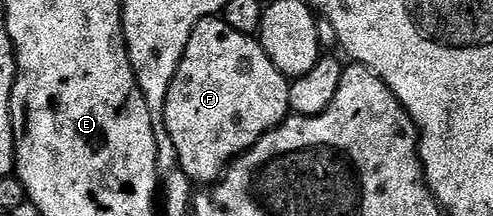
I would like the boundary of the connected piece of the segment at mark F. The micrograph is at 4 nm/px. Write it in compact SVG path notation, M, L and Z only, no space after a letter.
M218 16L198 21L189 35L185 55L169 83L169 95L161 109L161 120L173 139L177 160L192 183L214 183L223 170L247 149L252 149L270 129L286 121L291 113L291 81L265 55L263 46L252 34L233 31Z

